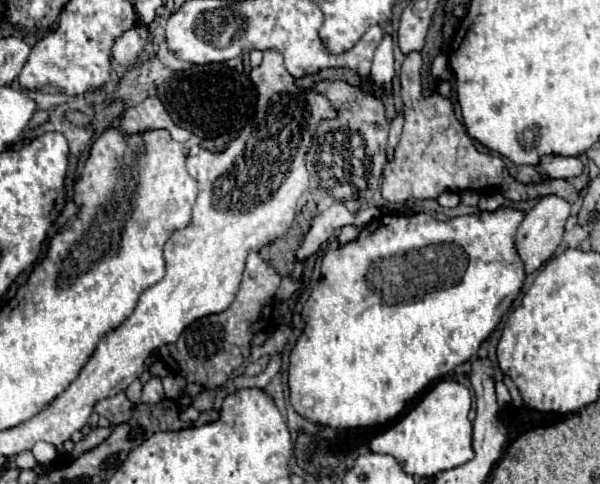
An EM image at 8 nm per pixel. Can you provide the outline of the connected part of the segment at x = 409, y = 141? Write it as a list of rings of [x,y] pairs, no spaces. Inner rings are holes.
[[[412,52],[406,56],[400,72],[406,122],[394,158],[384,166],[382,196],[388,202],[438,198],[442,192],[458,192],[458,190],[464,192],[464,190],[484,190],[484,188],[498,188],[502,196],[512,202],[532,200],[532,198],[552,196],[552,194],[568,200],[570,204],[574,204],[580,198],[580,192],[566,180],[546,178],[532,184],[520,184],[510,176],[500,156],[492,158],[490,154],[478,152],[474,148],[472,138],[466,134],[466,128],[460,126],[460,122],[456,120],[452,100],[440,96],[438,92],[424,96],[420,68],[422,68],[422,54]]]

